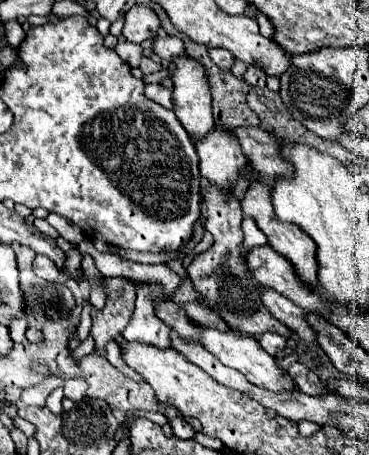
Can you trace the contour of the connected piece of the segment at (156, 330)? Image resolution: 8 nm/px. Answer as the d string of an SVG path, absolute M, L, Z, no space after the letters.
M149 283L147 287L139 289L133 317L121 333L121 337L125 341L149 343L159 349L171 347L169 327L155 315L155 297L159 297L159 295L165 297L165 291L157 283Z

